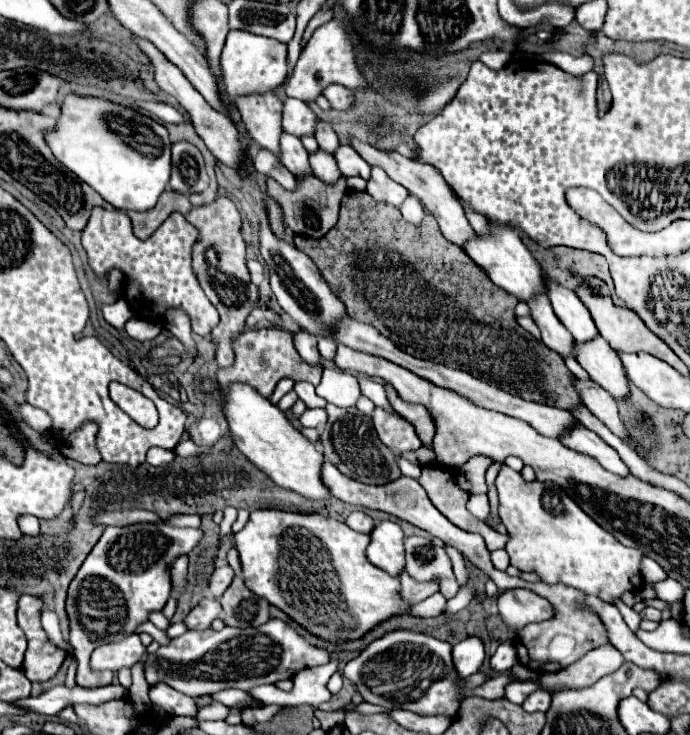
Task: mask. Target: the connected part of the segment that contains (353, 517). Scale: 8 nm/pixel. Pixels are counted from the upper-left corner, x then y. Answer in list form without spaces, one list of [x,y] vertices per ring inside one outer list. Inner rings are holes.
[[[352,511],[348,517],[346,517],[346,525],[354,531],[360,531],[360,533],[370,533],[372,527],[374,527],[374,519],[370,515],[366,515],[364,511]]]

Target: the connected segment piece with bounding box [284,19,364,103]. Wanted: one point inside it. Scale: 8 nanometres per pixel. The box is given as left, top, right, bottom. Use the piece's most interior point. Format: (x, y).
(327, 58)

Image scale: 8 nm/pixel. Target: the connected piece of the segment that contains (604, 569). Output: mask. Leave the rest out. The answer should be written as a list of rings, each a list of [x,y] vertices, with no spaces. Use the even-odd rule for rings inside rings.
[[[500,463],[498,486],[496,480],[495,486],[500,491],[498,513],[510,537],[506,543],[510,565],[522,571],[534,571],[546,583],[572,585],[604,601],[618,599],[624,591],[638,591],[642,587],[642,553],[624,547],[616,537],[608,535],[562,487],[526,481],[522,473],[510,469],[506,463]]]

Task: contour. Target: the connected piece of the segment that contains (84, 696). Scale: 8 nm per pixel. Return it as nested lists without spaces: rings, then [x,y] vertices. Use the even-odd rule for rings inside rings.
[[[108,685],[100,689],[82,689],[82,687],[52,687],[46,693],[38,697],[26,697],[18,699],[12,705],[24,711],[34,711],[40,715],[56,715],[66,705],[76,703],[104,703],[104,699],[112,699],[112,695],[128,695],[128,691],[122,685]]]

